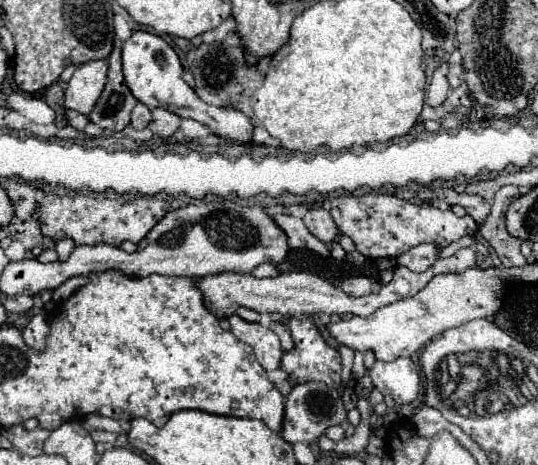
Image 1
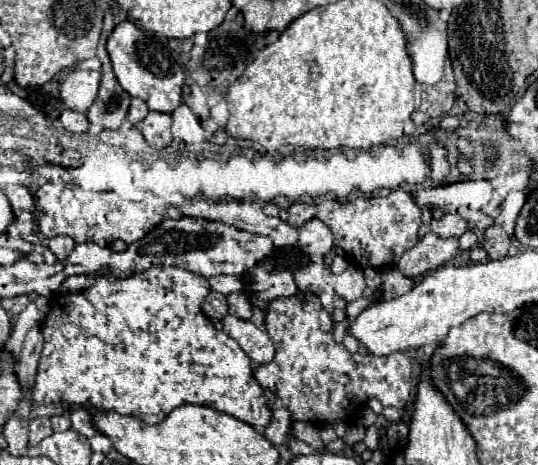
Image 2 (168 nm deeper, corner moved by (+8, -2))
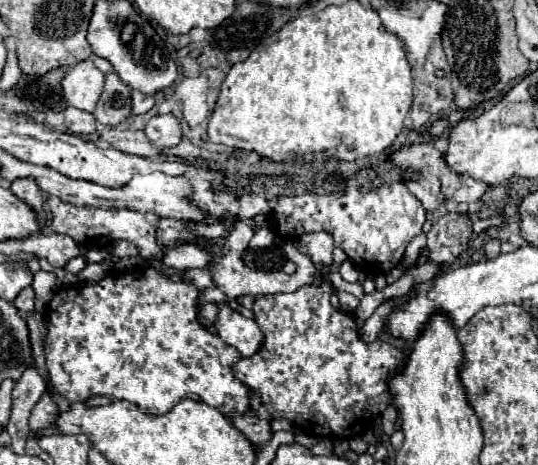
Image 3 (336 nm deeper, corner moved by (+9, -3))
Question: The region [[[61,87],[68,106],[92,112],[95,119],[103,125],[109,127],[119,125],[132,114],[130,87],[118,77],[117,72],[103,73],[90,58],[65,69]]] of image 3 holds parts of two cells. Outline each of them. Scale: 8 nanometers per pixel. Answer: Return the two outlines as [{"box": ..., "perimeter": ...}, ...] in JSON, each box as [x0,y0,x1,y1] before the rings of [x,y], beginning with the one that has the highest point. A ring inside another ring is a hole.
[{"box":[61,58,106,112],"perimeter":[[[90,58],[65,69],[61,87],[68,106],[87,112],[95,110],[103,92],[105,78],[106,74]]]},{"box":[92,72,131,127],"perimeter":[[[117,72],[106,74],[101,98],[92,113],[99,123],[109,127],[119,125],[131,116],[130,87],[118,77]]]}]

